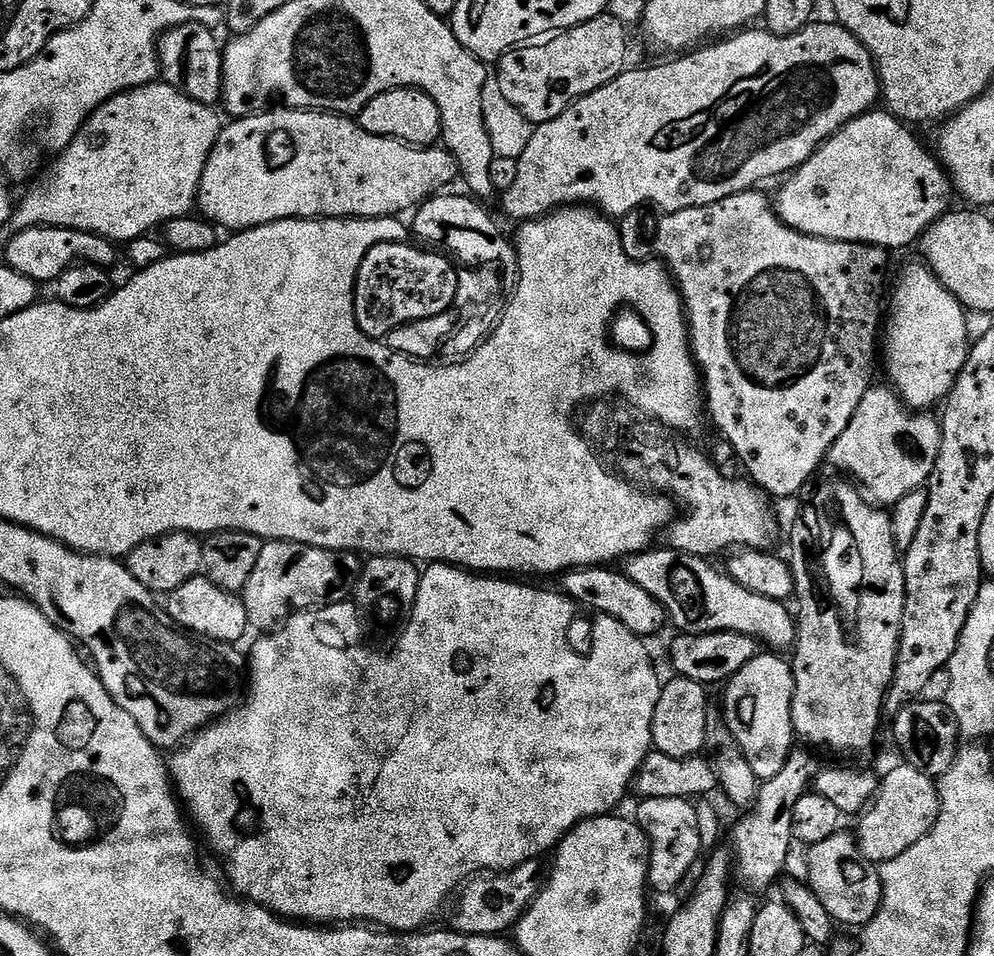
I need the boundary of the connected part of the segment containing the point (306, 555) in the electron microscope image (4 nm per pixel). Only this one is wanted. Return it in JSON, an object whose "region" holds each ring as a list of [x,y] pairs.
{"region":[[[285,540],[265,542],[262,546],[262,554],[258,554],[258,562],[250,574],[250,582],[246,582],[242,593],[249,625],[255,631],[257,628],[257,633],[268,634],[295,612],[307,612],[329,603],[333,598],[339,597],[336,596],[339,592],[344,592],[347,588],[349,591],[355,585],[356,579],[360,576],[361,567],[361,557],[354,552],[339,552]]]}

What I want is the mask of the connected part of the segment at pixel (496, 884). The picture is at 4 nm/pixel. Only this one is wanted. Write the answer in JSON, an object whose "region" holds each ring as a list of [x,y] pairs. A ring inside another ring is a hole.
{"region":[[[528,860],[508,872],[473,875],[455,897],[456,909],[452,912],[451,931],[460,932],[464,936],[503,937],[511,933],[528,912],[530,905],[536,901],[536,895],[540,893],[542,887],[540,866],[542,866],[540,860]]]}

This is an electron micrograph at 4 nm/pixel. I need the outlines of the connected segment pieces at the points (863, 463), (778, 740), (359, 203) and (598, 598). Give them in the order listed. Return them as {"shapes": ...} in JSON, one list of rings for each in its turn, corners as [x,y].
{"shapes":[[[[873,386],[858,402],[850,426],[833,442],[826,460],[840,471],[837,473],[855,481],[869,501],[891,506],[927,485],[939,453],[940,420],[927,411],[909,408],[891,387]]],[[[758,654],[753,660],[746,662],[746,666],[742,666],[742,670],[727,681],[726,687],[723,689],[723,691],[725,690],[724,708],[722,707],[724,724],[738,742],[742,754],[746,754],[746,762],[750,762],[750,770],[754,770],[754,774],[761,781],[774,778],[774,774],[778,774],[778,770],[782,770],[782,766],[788,760],[789,752],[793,751],[794,748],[794,743],[792,744],[792,740],[794,741],[792,699],[794,698],[796,683],[794,682],[792,665],[787,659],[783,660],[780,657],[783,655],[768,655],[772,656]]],[[[281,107],[279,110],[260,110],[251,116],[241,116],[225,123],[220,129],[220,136],[210,150],[210,158],[204,167],[202,182],[198,193],[198,212],[203,219],[221,229],[232,228],[233,233],[245,232],[248,228],[257,228],[263,224],[273,224],[279,220],[315,220],[317,218],[375,218],[377,216],[399,217],[400,212],[411,213],[425,200],[443,193],[447,184],[452,184],[460,176],[456,159],[440,146],[413,146],[400,140],[391,140],[385,136],[375,136],[364,131],[355,119],[344,114],[333,114],[319,110],[293,110]]],[[[608,566],[577,568],[563,573],[562,580],[564,580],[562,591],[569,600],[579,605],[581,609],[583,609],[582,607],[589,608],[592,614],[609,616],[622,622],[622,626],[626,626],[626,630],[630,630],[635,636],[649,638],[648,636],[662,631],[664,624],[666,628],[669,623],[662,602],[658,602],[658,598],[652,598],[650,594],[646,594],[646,590],[642,590],[642,586],[630,582],[630,578],[625,576],[623,571],[613,570]]]]}

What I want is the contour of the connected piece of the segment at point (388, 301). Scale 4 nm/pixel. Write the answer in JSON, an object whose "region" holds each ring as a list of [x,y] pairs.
{"region":[[[401,241],[374,246],[359,264],[355,286],[355,321],[372,340],[387,339],[396,330],[414,321],[442,315],[455,307],[459,269],[441,253],[414,248]]]}

